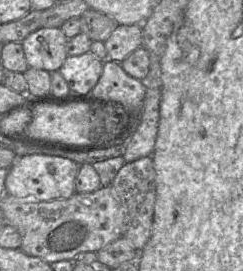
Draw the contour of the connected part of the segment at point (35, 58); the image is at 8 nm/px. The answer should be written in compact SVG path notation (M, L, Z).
M39 28L21 43L28 67L58 71L67 58L67 37L60 28Z

